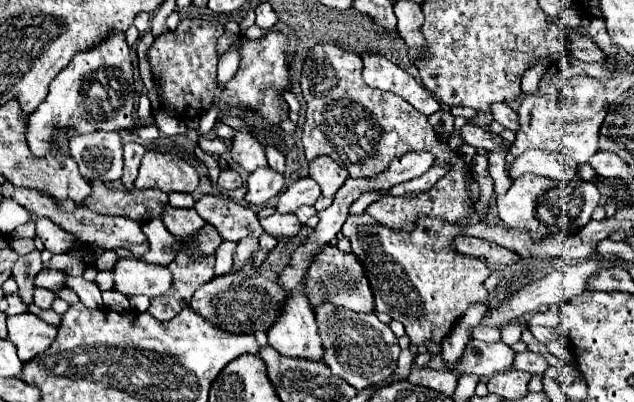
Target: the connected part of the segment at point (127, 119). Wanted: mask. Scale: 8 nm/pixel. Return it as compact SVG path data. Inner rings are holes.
M109 31L101 41L97 41L91 49L75 53L69 67L61 71L53 83L49 85L49 95L37 107L35 113L29 115L29 131L27 143L33 155L41 157L47 153L53 139L53 127L63 129L57 137L57 147L67 153L67 131L69 127L77 127L81 133L89 131L119 131L133 127L131 111L135 107L135 67L129 55L129 45L123 31Z

